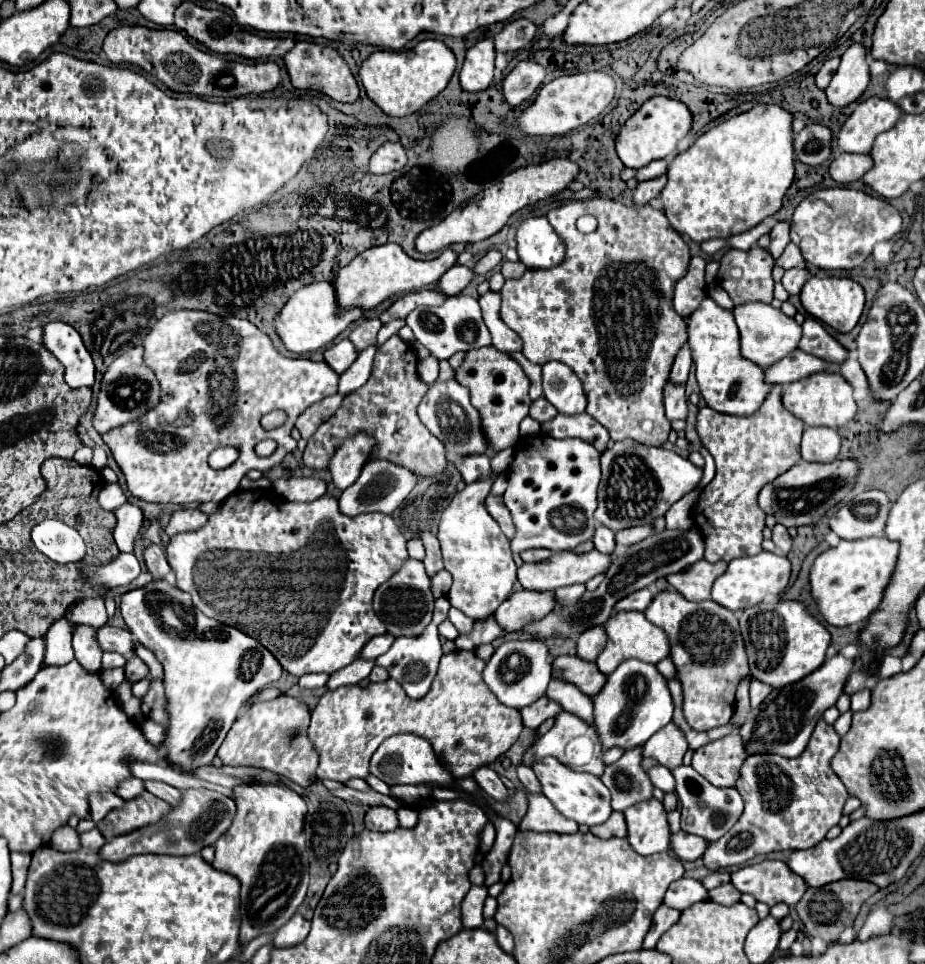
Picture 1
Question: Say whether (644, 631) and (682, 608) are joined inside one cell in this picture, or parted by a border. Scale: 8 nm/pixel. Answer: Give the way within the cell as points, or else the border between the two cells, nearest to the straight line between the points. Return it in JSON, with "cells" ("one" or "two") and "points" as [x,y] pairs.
{"cells":"two","points":[[614,613],[644,611],[649,622],[663,629],[664,633],[667,633],[668,641],[671,643],[670,657]]}

